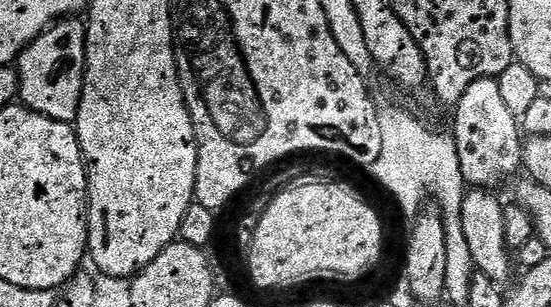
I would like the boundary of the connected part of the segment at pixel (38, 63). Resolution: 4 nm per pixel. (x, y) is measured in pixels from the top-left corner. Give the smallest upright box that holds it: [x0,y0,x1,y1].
[19,17,85,124]

